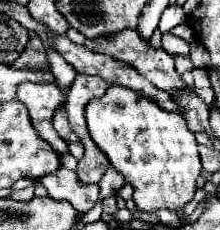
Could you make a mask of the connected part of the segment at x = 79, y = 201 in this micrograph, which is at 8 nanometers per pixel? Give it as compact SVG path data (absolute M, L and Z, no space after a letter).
M59 167L57 171L41 177L41 185L53 199L67 199L79 213L87 213L99 199L99 185L81 185L75 171Z

